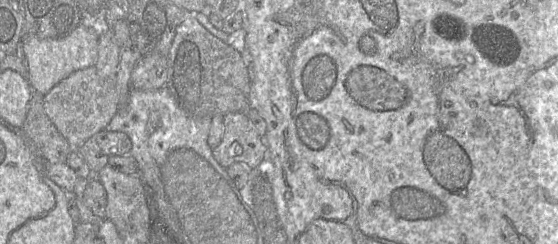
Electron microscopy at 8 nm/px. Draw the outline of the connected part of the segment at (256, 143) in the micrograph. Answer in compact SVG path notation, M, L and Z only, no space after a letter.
M246 113L223 115L224 134L218 146L212 149L215 160L224 168L235 162L256 168L268 157L268 148Z

